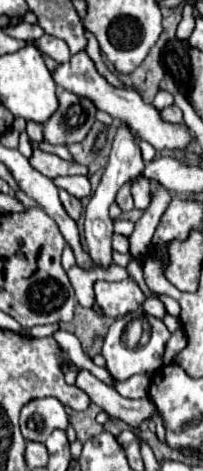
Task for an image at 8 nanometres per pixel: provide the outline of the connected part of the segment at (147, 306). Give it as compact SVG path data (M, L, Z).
M146 299L146 301L142 303L142 311L148 313L148 315L154 315L154 317L158 317L158 319L162 319L164 313L166 313L166 309L164 309L164 305L162 305L160 299Z

